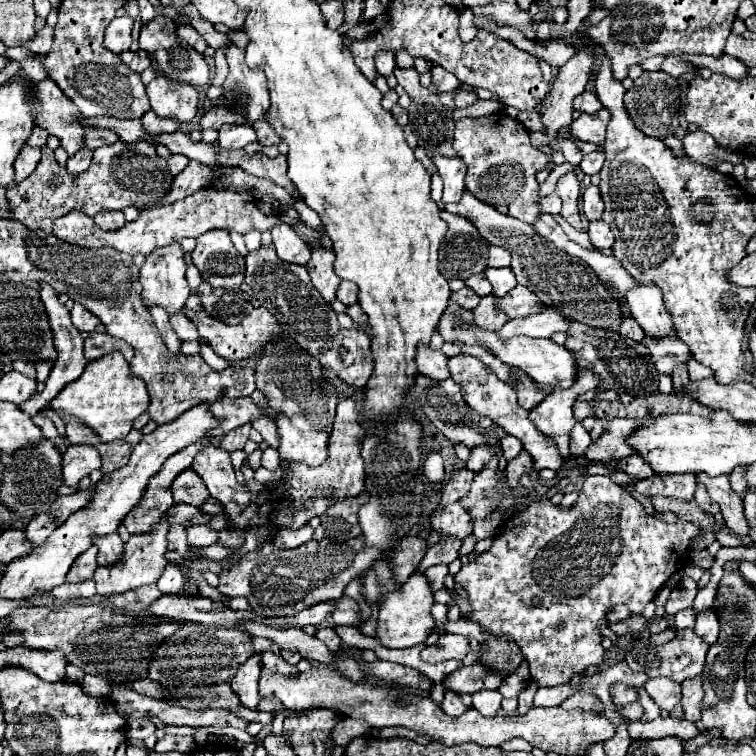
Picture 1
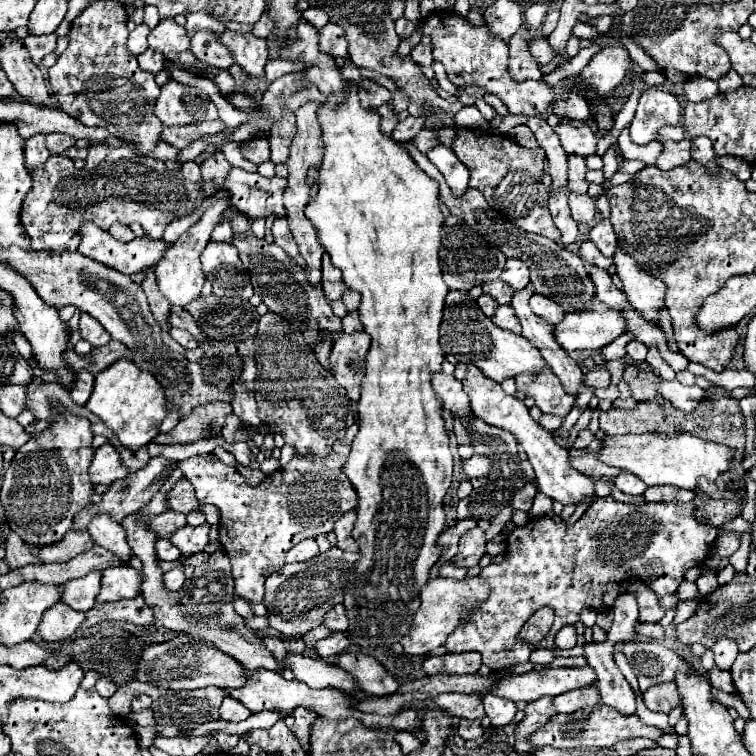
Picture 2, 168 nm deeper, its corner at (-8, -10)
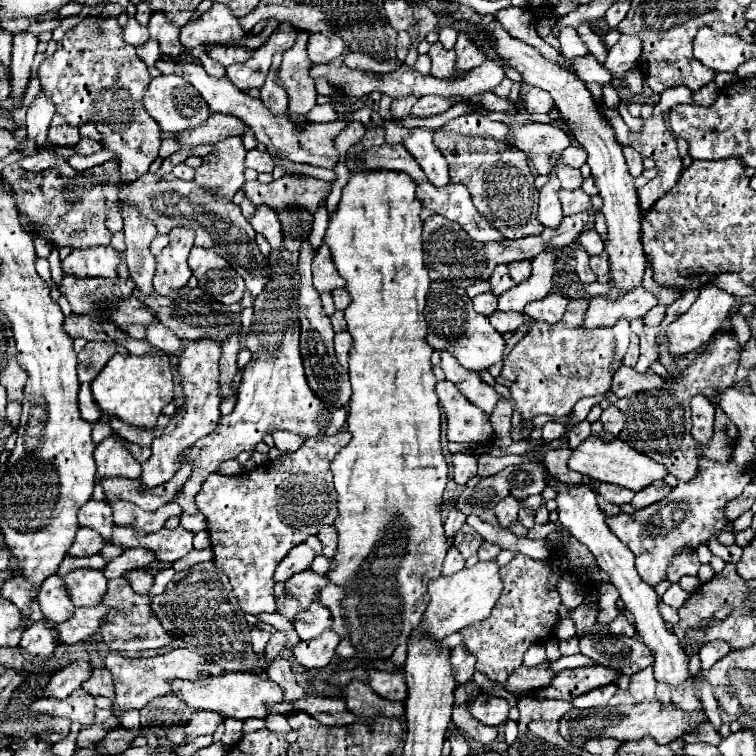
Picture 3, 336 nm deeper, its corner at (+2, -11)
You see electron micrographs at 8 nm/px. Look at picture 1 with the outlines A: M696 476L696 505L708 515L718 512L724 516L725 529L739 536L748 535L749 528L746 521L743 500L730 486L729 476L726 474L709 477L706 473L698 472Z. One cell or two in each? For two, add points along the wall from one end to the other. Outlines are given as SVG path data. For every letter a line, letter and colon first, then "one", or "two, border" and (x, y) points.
A: two, border (697, 483), (699, 482), (704, 487), (707, 495), (720, 510)

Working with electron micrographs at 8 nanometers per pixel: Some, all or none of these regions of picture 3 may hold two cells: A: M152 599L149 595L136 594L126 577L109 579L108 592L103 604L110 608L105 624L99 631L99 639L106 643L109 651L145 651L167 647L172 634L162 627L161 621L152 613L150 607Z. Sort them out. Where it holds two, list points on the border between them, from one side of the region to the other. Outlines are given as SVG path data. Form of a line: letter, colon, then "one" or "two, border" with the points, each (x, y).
A: one

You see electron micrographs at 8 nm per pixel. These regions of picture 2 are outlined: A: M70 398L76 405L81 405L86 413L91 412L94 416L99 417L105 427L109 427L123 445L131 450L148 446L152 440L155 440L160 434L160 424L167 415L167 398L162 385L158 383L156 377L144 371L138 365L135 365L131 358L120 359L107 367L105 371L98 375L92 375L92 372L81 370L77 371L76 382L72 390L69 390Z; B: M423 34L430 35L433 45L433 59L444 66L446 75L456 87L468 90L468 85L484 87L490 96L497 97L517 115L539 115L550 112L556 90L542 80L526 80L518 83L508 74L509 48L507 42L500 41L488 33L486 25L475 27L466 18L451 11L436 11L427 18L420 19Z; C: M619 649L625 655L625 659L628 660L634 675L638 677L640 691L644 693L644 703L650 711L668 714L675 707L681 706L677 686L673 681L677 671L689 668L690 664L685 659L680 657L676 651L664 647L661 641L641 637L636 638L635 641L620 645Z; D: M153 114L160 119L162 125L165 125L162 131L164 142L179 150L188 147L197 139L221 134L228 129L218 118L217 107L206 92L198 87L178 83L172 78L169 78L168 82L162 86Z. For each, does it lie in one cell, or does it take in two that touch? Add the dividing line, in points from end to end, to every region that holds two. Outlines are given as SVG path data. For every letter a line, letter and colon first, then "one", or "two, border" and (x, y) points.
A: two, border (95, 376), (93, 388), (83, 408)
B: one
C: two, border (672, 682), (652, 683), (643, 692)
D: two, border (217, 118), (187, 125), (165, 126)

